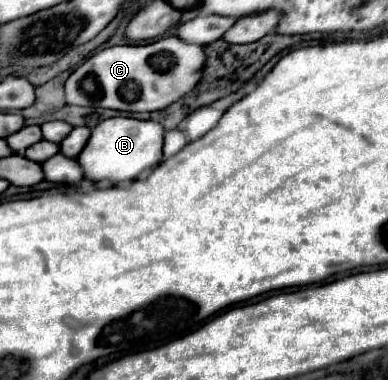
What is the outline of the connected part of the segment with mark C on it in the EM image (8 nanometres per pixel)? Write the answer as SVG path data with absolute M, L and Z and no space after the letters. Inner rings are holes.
M175 36L161 38L145 46L111 46L91 58L87 58L65 82L65 100L67 104L77 106L95 106L95 108L113 108L121 112L153 112L163 110L171 102L179 100L201 78L205 52L203 46L187 44ZM165 72L177 72L177 82L171 82L171 92L163 94L157 86L157 80Z

